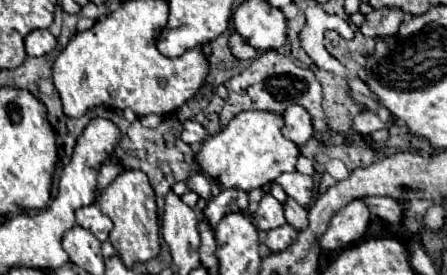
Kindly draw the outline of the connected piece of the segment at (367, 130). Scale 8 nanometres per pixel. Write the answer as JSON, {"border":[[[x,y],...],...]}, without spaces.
{"border":[[[364,110],[360,116],[356,116],[356,120],[354,120],[354,128],[360,132],[360,134],[372,134],[372,132],[376,132],[376,130],[380,130],[380,128],[390,128],[394,124],[394,118],[390,116],[388,118],[388,124],[386,122],[382,122],[380,118],[378,118],[378,114],[376,112],[370,112],[370,110]]]}

